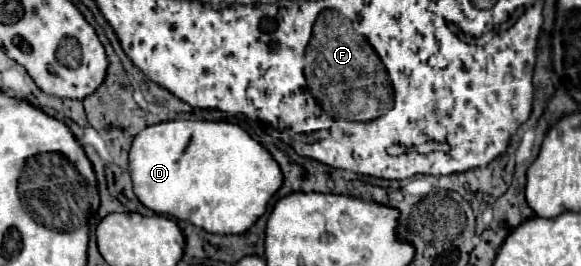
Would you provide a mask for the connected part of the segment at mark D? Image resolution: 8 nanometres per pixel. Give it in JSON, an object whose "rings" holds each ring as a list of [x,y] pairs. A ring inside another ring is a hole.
{"rings":[[[172,120],[172,122],[160,122],[154,126],[146,126],[140,134],[136,134],[132,148],[130,148],[130,176],[134,182],[134,194],[138,196],[138,200],[146,208],[150,208],[158,214],[168,214],[168,216],[192,222],[192,224],[196,224],[196,226],[200,226],[212,234],[242,234],[242,232],[246,232],[264,214],[268,200],[282,186],[282,172],[278,168],[278,162],[270,156],[270,152],[264,146],[260,146],[256,140],[252,140],[238,124],[212,122],[212,120]],[[184,132],[190,132],[190,140],[186,142],[186,146],[184,146]]]}

